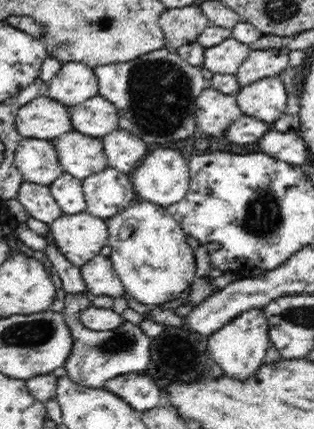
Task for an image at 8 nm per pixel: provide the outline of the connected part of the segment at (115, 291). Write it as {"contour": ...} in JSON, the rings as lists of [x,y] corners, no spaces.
{"contour":[[[101,255],[80,268],[87,293],[91,296],[109,296],[113,299],[126,294],[123,282],[113,270],[111,261]]]}

